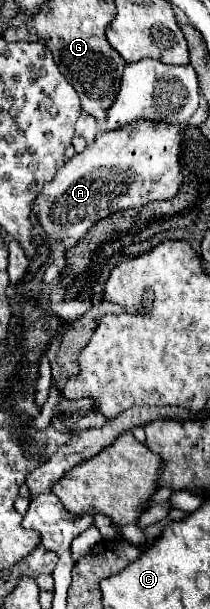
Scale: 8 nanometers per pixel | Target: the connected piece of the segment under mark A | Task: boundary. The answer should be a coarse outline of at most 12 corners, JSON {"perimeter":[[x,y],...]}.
{"perimeter":[[182,125],[100,131],[34,201],[54,239],[172,199]]}

